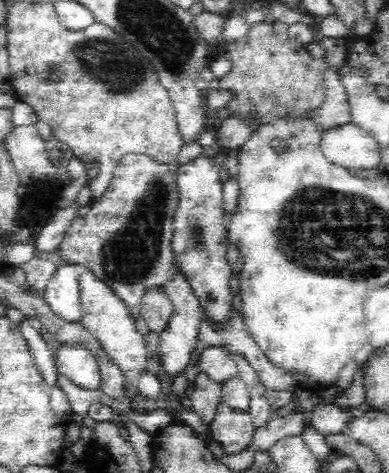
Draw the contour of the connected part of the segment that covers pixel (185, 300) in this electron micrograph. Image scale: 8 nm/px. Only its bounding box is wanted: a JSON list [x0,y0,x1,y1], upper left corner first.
[160,266,204,378]

